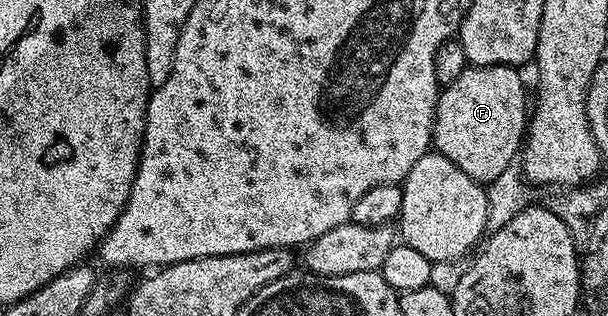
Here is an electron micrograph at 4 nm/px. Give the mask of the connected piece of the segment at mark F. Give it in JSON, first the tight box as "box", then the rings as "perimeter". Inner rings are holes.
{"box":[432,66,528,184],"perimeter":[[[470,66],[456,80],[441,87],[434,113],[432,146],[472,180],[489,184],[500,172],[511,169],[519,157],[528,125],[528,98],[526,102],[526,86],[518,74],[521,73],[513,66]]]}

